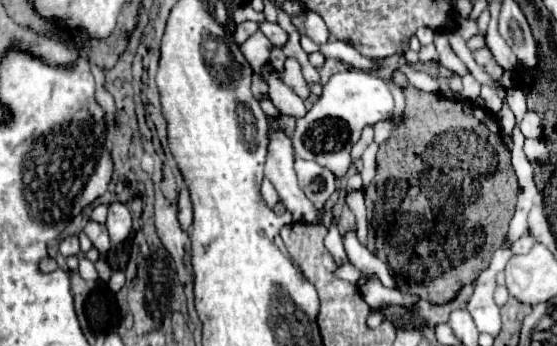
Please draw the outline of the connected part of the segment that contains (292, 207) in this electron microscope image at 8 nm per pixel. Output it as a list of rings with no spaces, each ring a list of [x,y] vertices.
[[[273,129],[269,135],[269,159],[265,163],[265,177],[275,185],[281,203],[293,215],[295,223],[303,225],[321,225],[319,209],[305,197],[297,185],[293,171],[293,145],[281,129]]]

